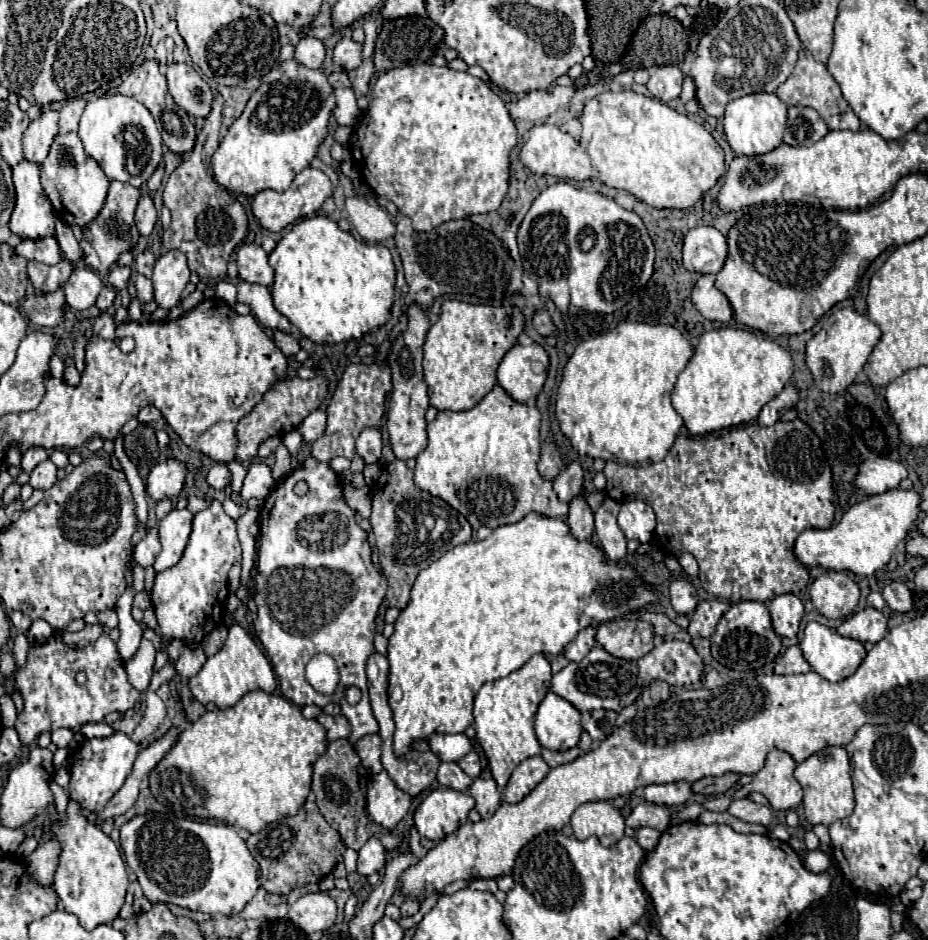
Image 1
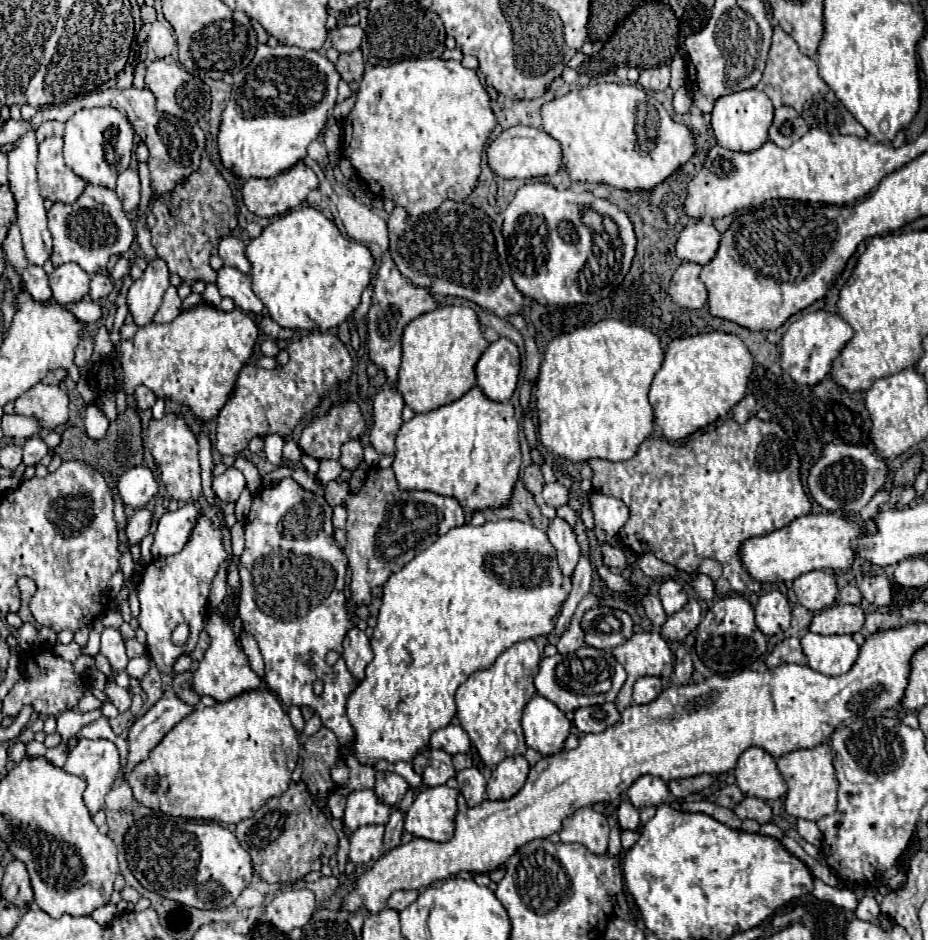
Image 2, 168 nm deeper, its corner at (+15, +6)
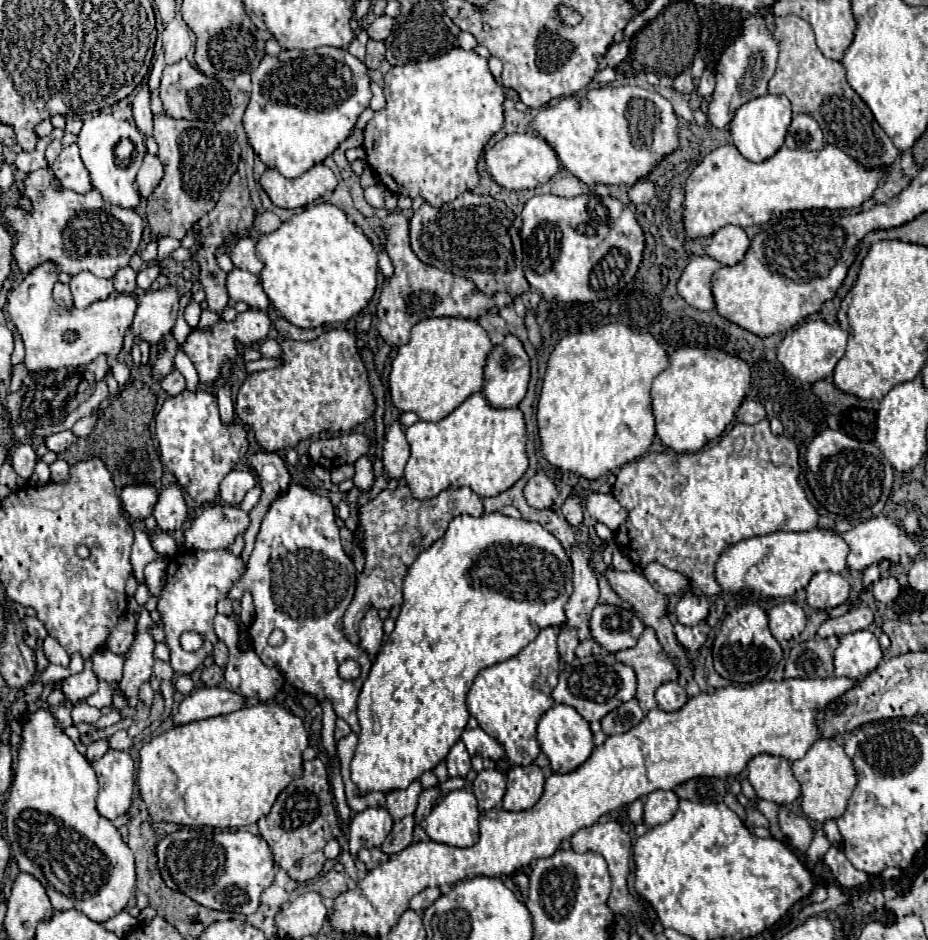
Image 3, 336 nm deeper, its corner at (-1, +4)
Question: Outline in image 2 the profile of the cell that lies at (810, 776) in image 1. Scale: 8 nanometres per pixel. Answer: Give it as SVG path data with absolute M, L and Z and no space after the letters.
M826 742L808 750L792 750L778 760L778 770L788 784L784 806L790 816L804 818L804 820L820 820L822 816L836 812L838 780L836 780L836 770L832 760L834 760L832 748Z

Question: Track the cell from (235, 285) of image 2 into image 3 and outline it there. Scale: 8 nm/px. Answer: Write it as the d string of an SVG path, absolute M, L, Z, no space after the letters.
M234 268L230 274L228 274L228 294L232 300L242 300L246 302L250 308L256 308L256 310L266 310L270 300L266 296L266 292L262 290L262 284L260 284L260 278L248 270L240 270L240 268Z

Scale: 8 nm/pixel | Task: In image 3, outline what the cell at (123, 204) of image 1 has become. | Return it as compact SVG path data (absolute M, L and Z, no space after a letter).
M48 170L28 174L24 192L34 202L30 214L18 206L6 206L2 210L8 228L16 234L16 266L22 272L30 272L38 264L52 260L70 276L90 270L98 278L112 278L120 268L128 266L128 260L136 254L144 232L144 220L132 208L108 204L96 190L88 194L76 194L72 190L58 192L52 188L50 178L52 174Z

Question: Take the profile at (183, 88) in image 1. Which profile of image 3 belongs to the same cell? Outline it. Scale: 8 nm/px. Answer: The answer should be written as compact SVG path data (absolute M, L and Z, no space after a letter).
M184 58L176 64L164 68L162 82L160 82L160 98L164 104L164 112L172 118L186 118L186 120L202 120L202 122L220 122L230 106L228 90L210 76L204 76L190 62Z

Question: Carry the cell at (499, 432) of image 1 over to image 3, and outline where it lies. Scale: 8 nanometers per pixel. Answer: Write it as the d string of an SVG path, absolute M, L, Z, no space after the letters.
M482 392L472 394L468 400L464 400L454 412L450 412L440 422L416 422L406 430L406 438L410 444L410 460L404 470L404 478L408 488L412 490L412 496L418 500L434 498L448 486L460 488L470 486L480 498L492 498L502 492L506 492L510 486L514 486L528 468L528 454L526 454L526 422L520 408L494 408L488 404Z

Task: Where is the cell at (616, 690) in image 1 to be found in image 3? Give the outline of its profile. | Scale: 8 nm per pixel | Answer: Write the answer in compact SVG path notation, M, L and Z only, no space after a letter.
M604 652L600 656L574 658L572 664L566 664L560 672L560 680L552 692L552 698L560 704L572 706L584 720L594 722L606 716L610 710L616 710L620 704L632 700L636 694L636 674L630 666L616 660L614 654Z

